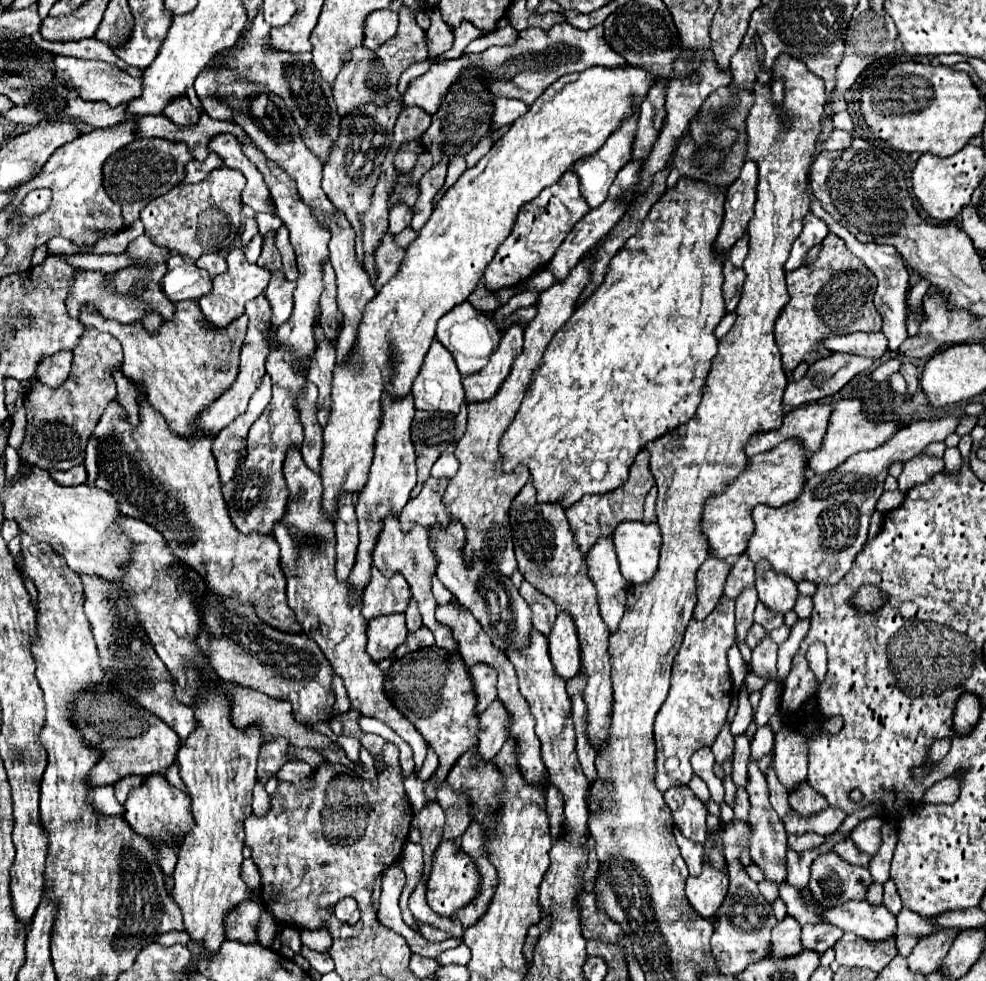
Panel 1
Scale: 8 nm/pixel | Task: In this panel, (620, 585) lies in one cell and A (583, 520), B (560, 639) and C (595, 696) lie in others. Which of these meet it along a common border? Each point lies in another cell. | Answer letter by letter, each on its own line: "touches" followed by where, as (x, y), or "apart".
A: touches (598, 539)
B: apart
C: touches (596, 595)

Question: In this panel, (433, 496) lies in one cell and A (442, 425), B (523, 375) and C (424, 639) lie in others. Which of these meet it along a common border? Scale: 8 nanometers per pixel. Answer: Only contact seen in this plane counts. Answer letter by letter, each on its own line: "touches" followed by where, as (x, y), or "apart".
A: touches (421, 488)
B: touches (444, 503)
C: apart

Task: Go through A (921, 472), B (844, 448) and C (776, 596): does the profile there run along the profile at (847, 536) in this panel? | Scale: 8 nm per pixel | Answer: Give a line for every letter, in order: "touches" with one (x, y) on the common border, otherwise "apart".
A: touches (913, 457)
B: touches (857, 452)
C: touches (777, 571)

